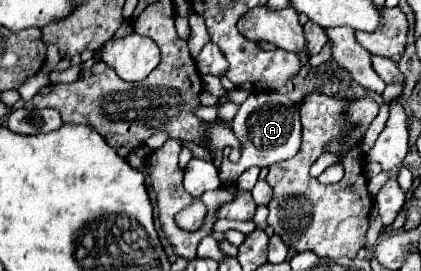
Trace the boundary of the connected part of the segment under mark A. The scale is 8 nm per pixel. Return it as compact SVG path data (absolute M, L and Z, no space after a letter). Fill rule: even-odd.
M279 91L251 93L243 101L243 105L239 107L239 111L233 119L233 133L237 135L239 141L241 141L241 133L247 133L247 135L243 137L239 163L231 163L231 161L221 163L219 179L223 181L223 184L235 184L237 177L249 167L269 167L279 161L285 161L297 153L297 149L301 147L299 107L297 107L297 103L289 101L289 97Z

